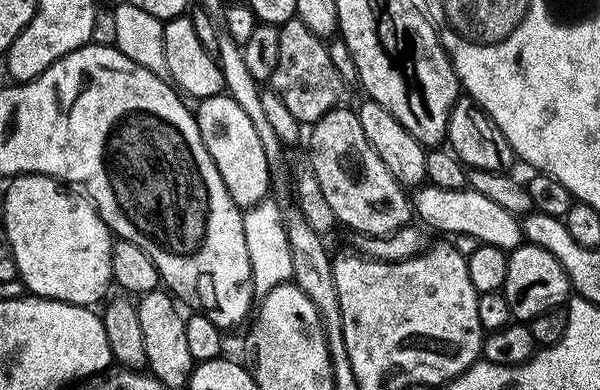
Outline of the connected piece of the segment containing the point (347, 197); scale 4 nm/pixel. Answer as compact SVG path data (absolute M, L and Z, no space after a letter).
M334 108L319 118L310 131L310 170L337 223L342 222L360 236L388 236L411 223L411 199L374 153L355 109Z

